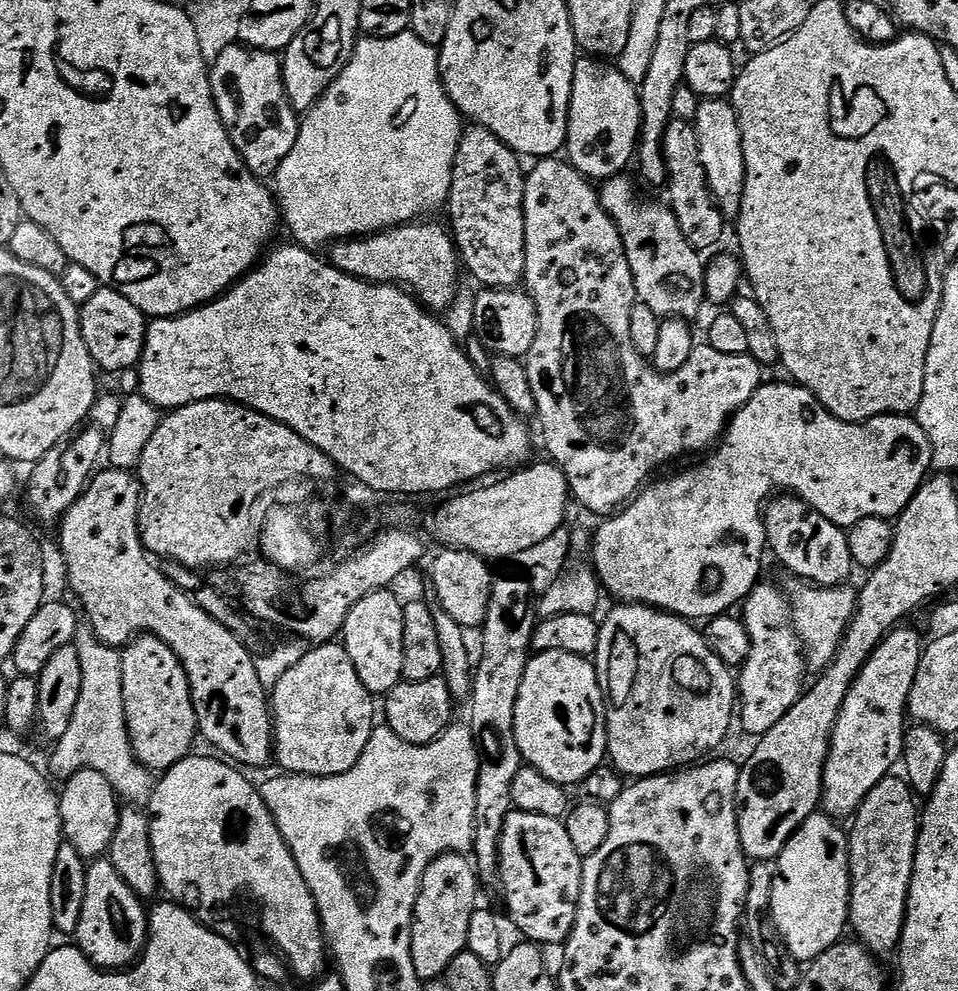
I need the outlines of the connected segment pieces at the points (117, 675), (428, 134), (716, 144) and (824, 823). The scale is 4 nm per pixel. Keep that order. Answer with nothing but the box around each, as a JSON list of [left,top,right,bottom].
[[49,638,157,806],[274,31,462,250],[694,98,746,221],[772,814,850,962]]

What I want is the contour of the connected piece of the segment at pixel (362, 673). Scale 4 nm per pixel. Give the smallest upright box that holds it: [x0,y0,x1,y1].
[342,590,404,694]

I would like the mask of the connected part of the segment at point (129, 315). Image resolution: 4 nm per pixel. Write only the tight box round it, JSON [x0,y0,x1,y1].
[79,286,148,373]

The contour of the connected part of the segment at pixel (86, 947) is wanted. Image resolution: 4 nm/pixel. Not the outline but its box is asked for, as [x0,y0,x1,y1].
[75,858,148,970]

